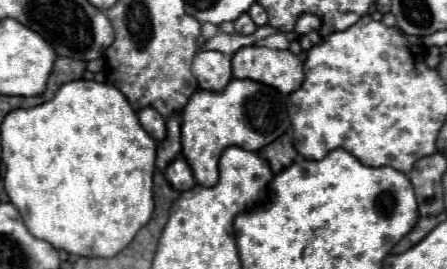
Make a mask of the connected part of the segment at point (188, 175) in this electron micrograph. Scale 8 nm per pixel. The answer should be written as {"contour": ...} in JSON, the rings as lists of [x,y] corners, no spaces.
{"contour":[[[177,156],[165,170],[165,178],[169,180],[169,184],[177,190],[177,192],[185,192],[189,188],[195,186],[195,178],[193,172],[189,170],[189,164],[185,162],[183,156]]]}

